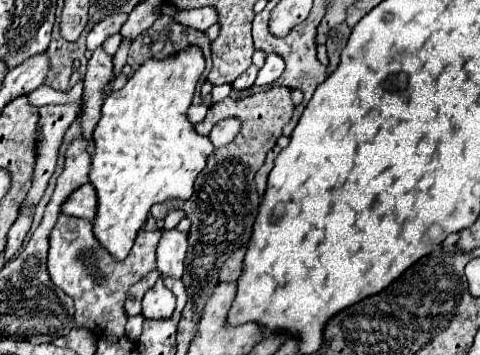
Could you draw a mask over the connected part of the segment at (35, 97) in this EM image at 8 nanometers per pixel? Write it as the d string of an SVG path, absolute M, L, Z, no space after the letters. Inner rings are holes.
M82 80L76 82L74 92L58 92L52 90L50 86L40 86L38 90L34 90L30 94L30 102L36 106L46 106L46 104L66 104L66 102L78 102L78 98L82 96Z

